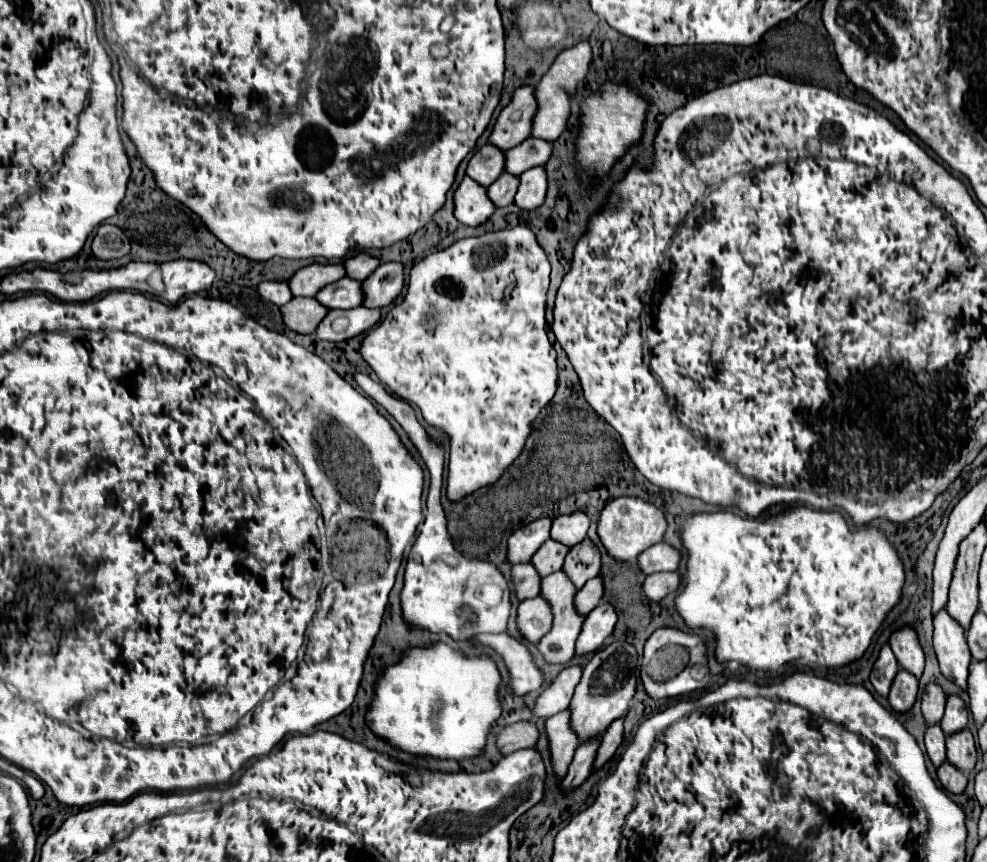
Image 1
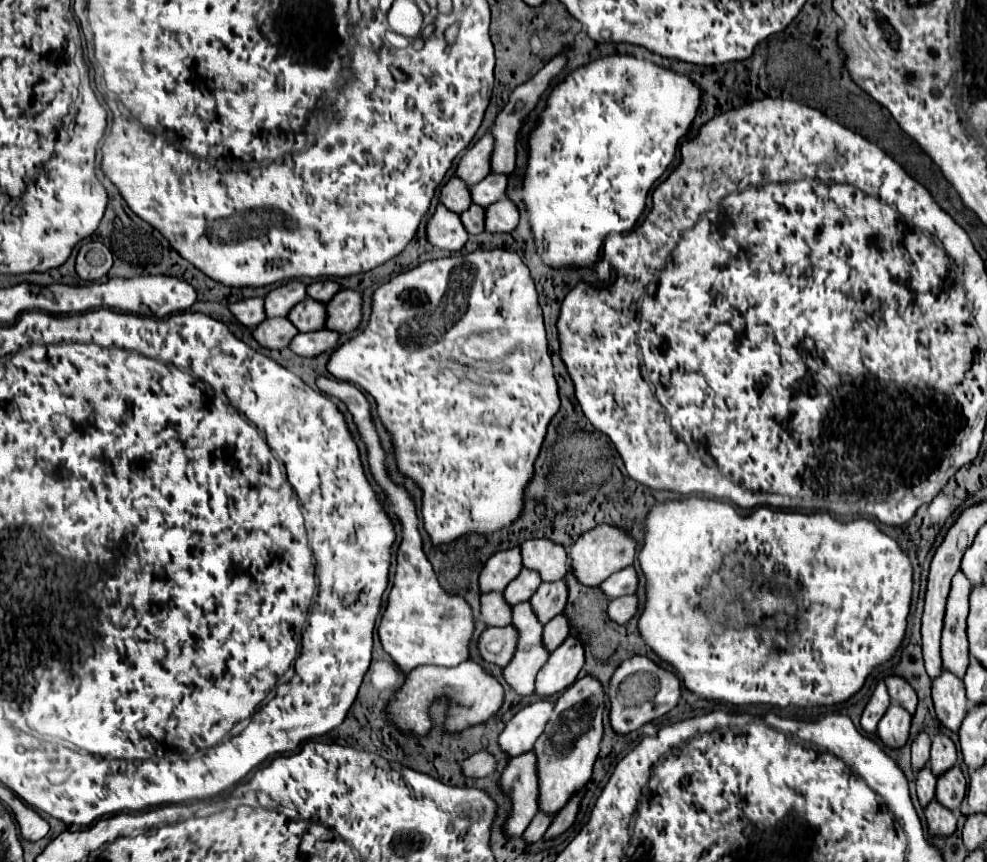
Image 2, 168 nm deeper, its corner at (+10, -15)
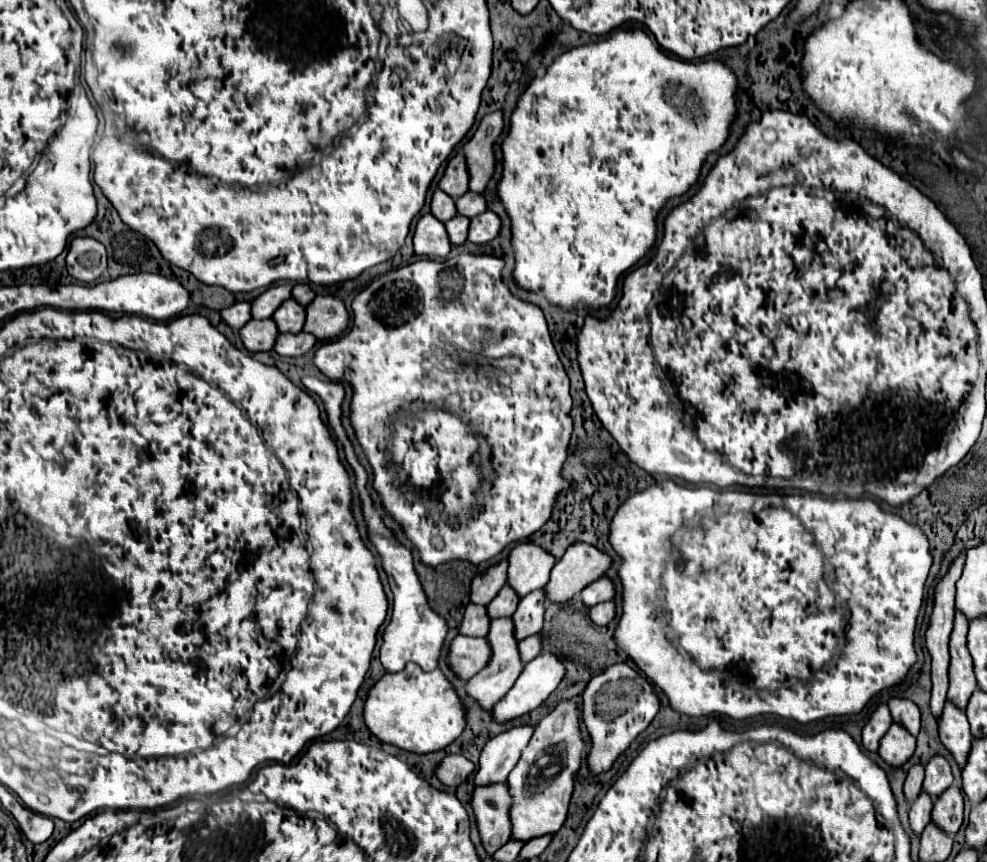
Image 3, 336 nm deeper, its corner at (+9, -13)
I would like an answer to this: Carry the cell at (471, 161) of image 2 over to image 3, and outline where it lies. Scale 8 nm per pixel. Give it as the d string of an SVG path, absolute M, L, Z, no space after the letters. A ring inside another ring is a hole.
M462 153L454 155L448 161L448 167L446 167L442 179L438 181L438 187L456 199L468 191L468 169L466 169L466 161L464 161Z

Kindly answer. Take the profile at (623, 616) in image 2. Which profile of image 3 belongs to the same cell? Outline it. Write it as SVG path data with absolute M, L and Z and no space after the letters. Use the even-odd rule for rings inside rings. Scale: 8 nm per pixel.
M606 601L606 603L598 603L594 607L588 609L588 617L592 619L594 625L598 627L604 627L608 625L612 619L614 619L616 611L614 611L614 601Z

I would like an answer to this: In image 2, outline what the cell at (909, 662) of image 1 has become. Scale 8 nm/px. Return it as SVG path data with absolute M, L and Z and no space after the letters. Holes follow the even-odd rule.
M889 675L885 679L885 685L887 685L887 691L891 695L891 701L903 705L913 715L915 707L917 707L917 693L915 693L915 689L899 675Z

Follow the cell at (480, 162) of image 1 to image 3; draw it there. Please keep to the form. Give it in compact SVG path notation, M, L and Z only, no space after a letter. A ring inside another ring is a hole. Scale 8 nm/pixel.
M436 189L436 191L434 191L434 195L432 195L430 213L432 213L438 221L446 223L450 217L454 217L454 215L456 215L456 209L454 209L454 199L452 199L452 197L448 197L444 191Z

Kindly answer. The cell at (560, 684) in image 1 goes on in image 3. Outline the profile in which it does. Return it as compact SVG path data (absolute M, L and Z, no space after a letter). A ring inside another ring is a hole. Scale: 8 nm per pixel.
M530 725L512 727L490 739L480 755L480 765L472 775L474 787L504 783L510 771L516 767L522 749L528 745L534 729Z

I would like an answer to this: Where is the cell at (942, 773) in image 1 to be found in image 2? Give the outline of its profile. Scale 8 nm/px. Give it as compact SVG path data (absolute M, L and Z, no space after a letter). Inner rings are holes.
M933 799L925 807L925 817L927 817L929 831L933 835L951 835L955 831L957 815L953 811L947 811L947 807L941 807L941 803L937 803L937 799Z

